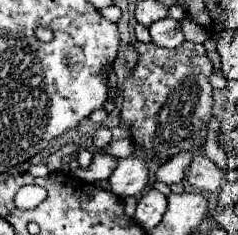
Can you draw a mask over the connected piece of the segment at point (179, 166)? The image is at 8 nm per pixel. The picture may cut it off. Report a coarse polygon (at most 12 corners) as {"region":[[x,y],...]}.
{"region":[[181,153],[161,165],[155,173],[165,185],[181,183],[189,153]]}

